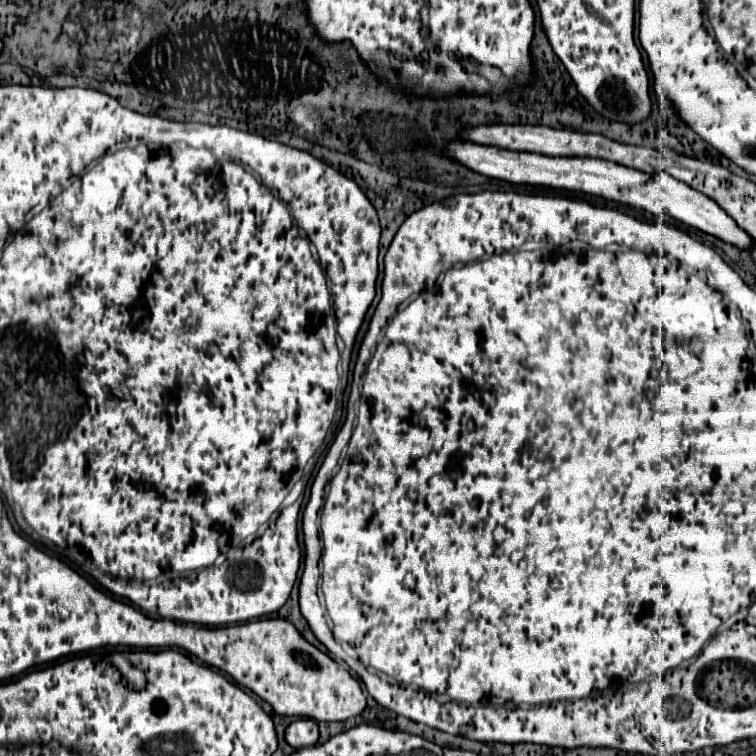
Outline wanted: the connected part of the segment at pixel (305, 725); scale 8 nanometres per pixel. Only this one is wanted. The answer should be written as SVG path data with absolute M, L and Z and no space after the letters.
M298 719L294 723L288 725L286 729L286 741L294 747L294 749L302 749L308 745L316 745L318 743L318 723L312 719Z

